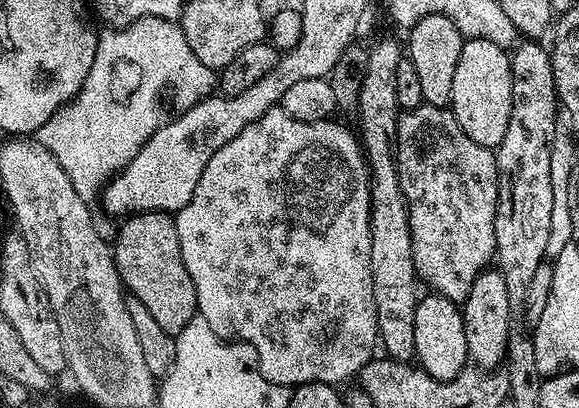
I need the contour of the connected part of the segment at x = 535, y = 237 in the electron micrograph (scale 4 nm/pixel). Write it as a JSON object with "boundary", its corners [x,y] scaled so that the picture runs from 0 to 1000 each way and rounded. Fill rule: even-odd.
{"boundary":[[[900,96],[883,120],[881,145],[888,211],[881,260],[881,309],[874,309],[874,338],[867,338],[864,360],[855,365],[860,407],[860,505],[853,534],[857,576],[853,637],[867,672],[867,691],[874,691],[874,730],[881,730],[881,750],[886,760],[898,760],[908,740],[908,701],[915,701],[929,652],[941,645],[950,593],[950,525],[957,525],[957,456],[950,456],[950,358],[964,321],[960,306],[964,238],[957,211],[953,132],[934,100]]]}

